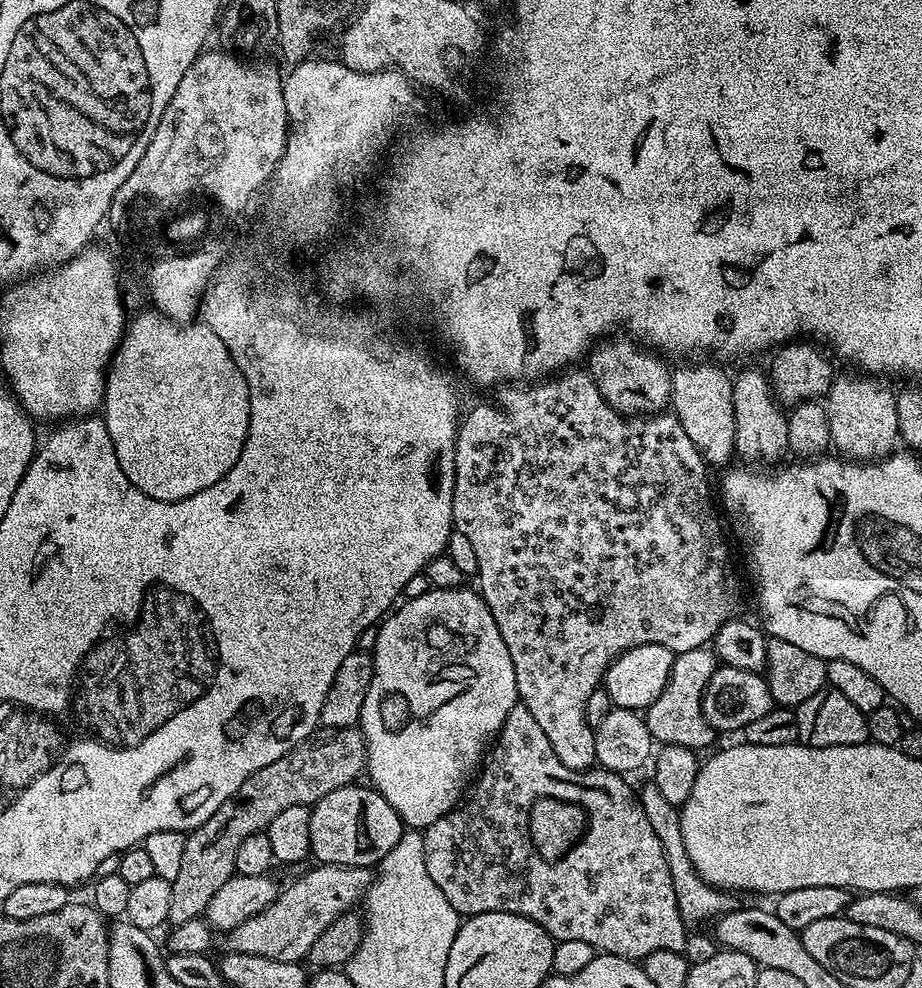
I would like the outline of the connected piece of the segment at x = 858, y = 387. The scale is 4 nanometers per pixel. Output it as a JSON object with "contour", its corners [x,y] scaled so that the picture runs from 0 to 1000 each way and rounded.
{"contour":[[[941,379],[924,380],[928,381],[908,380],[896,402],[901,452],[908,453],[912,463],[930,468],[959,466],[973,456],[976,444],[969,394],[963,394],[958,384]]]}

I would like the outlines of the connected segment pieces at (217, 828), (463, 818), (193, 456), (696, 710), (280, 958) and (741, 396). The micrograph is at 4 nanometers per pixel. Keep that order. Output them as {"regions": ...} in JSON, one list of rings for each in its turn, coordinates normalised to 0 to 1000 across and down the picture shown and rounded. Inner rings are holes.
{"regions":[[[[346,736],[328,751],[320,753],[300,771],[278,779],[219,836],[203,843],[202,861],[197,864],[197,877],[193,889],[187,892],[184,905],[183,932],[188,936],[206,933],[220,928],[226,921],[228,909],[236,905],[240,897],[256,882],[258,856],[271,844],[285,842],[297,832],[299,825],[311,817],[343,814],[359,800],[385,793],[398,776],[399,761],[395,745],[387,736],[354,737]]],[[[560,712],[533,754],[510,805],[498,816],[485,822],[479,828],[475,828],[475,832],[459,839],[460,871],[466,889],[471,889],[471,897],[475,897],[479,905],[484,905],[484,913],[488,913],[488,917],[492,917],[492,921],[503,929],[517,927],[524,923],[562,925],[566,929],[584,933],[588,941],[599,946],[600,952],[630,951],[648,965],[674,968],[691,974],[696,974],[702,968],[709,966],[709,962],[741,964],[748,946],[748,939],[736,927],[731,893],[728,892],[722,864],[697,822],[691,803],[688,798],[685,802],[684,796],[677,789],[680,788],[676,784],[661,781],[652,775],[643,775],[636,781],[624,781],[610,775],[610,771],[605,771],[605,763],[601,763],[601,755],[597,755],[597,747],[592,747],[592,743],[588,743],[588,735],[579,731],[579,723],[575,723],[575,719],[570,719],[568,713]]],[[[162,314],[150,319],[144,325],[140,325],[134,343],[131,345],[127,356],[123,361],[118,374],[114,380],[113,407],[111,410],[111,424],[119,438],[120,447],[124,448],[128,468],[137,484],[143,491],[154,496],[161,503],[169,507],[195,507],[197,504],[209,502],[221,495],[226,495],[232,489],[239,487],[254,472],[254,468],[261,462],[262,451],[269,442],[270,435],[270,391],[266,381],[254,366],[252,356],[241,346],[230,331],[226,331],[218,325],[198,326],[183,323],[178,317]]],[[[765,654],[732,661],[727,686],[718,702],[714,702],[714,706],[709,706],[709,711],[701,719],[704,741],[713,754],[730,753],[731,755],[744,755],[752,759],[773,756],[771,753],[774,739],[770,731],[766,731],[761,711],[766,694],[772,683],[777,681],[778,675],[777,661],[771,655]]],[[[344,873],[331,887],[322,889],[299,904],[299,912],[289,921],[267,929],[245,944],[246,963],[258,966],[278,966],[280,970],[297,970],[297,974],[329,973],[345,947],[363,930],[381,924],[392,914],[401,894],[397,879],[376,879],[366,874]],[[386,915],[386,918],[384,918]]],[[[811,372],[794,385],[796,427],[798,428],[798,462],[816,472],[837,472],[855,457],[855,423],[837,400],[837,390],[828,376]]]]}

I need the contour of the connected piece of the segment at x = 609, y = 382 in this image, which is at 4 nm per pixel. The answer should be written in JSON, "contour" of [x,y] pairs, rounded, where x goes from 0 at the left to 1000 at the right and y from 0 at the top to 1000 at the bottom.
{"contour":[[[664,338],[639,355],[636,376],[666,416],[679,422],[701,421],[723,414],[729,403],[729,377],[715,363],[719,364],[684,339]]]}

